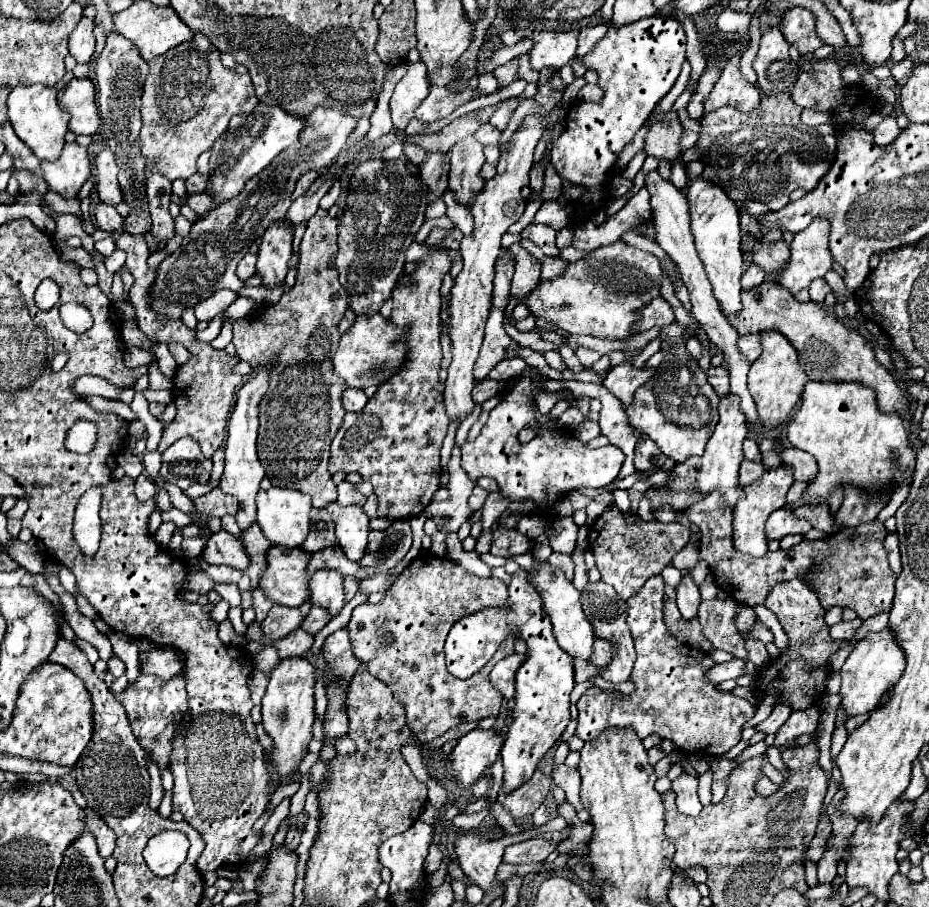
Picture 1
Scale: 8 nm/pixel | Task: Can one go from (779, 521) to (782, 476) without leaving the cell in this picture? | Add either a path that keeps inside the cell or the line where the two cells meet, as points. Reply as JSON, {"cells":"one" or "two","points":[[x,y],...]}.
{"cells":"two","points":[[768,541],[765,533],[765,523],[767,522],[767,519],[773,514],[773,511],[776,511],[777,509],[780,509],[781,507],[785,506]]}

